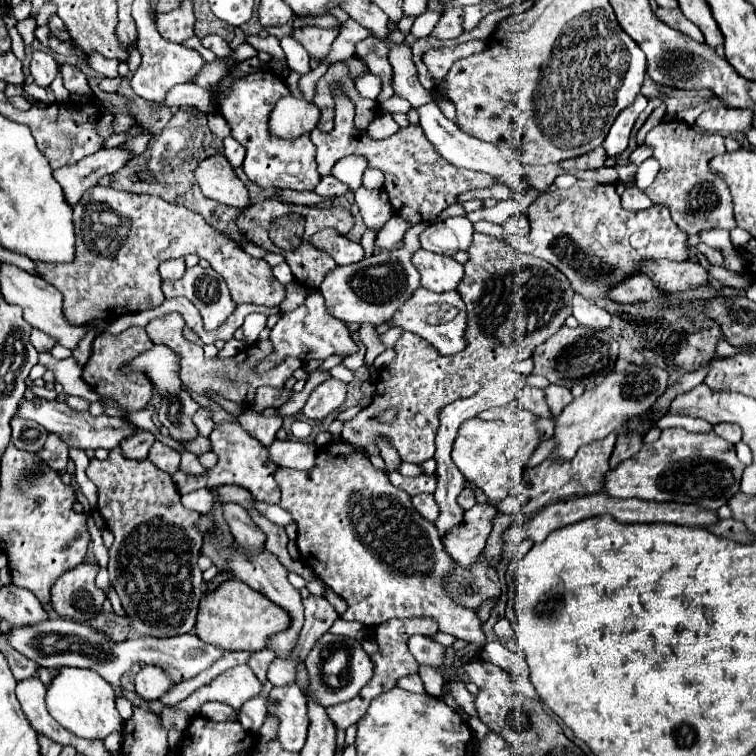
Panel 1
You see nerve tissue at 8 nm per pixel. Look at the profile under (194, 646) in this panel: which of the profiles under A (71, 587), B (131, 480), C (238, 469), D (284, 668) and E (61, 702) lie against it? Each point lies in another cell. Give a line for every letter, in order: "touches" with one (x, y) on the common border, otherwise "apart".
A: touches (73, 620)
B: touches (162, 637)
C: apart
D: apart
E: touches (89, 668)

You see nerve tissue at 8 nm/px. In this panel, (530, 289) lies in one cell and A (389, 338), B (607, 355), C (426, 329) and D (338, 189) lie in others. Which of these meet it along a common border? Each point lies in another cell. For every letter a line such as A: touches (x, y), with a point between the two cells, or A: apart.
A: touches (397, 339)
B: touches (546, 340)
C: touches (464, 332)
D: apart

